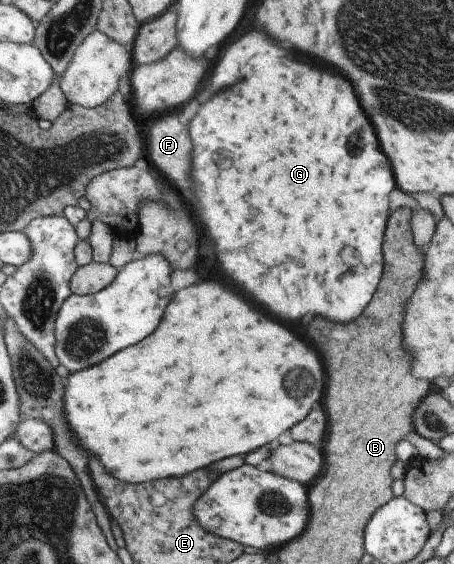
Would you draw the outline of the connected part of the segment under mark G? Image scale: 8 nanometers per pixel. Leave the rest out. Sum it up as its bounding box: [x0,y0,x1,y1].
[193,28,397,324]

